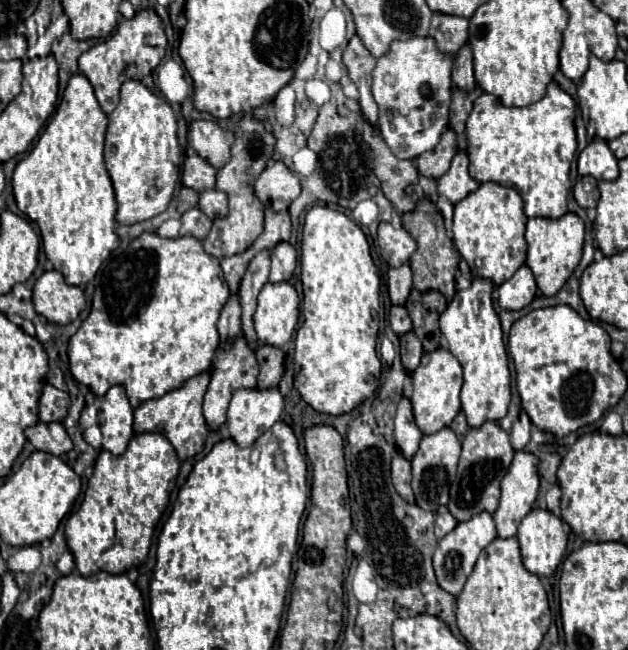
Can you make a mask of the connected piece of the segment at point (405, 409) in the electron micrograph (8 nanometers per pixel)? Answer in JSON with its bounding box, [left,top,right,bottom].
[394,397,422,459]

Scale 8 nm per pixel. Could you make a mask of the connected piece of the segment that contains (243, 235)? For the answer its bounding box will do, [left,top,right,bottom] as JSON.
[202,113,276,257]

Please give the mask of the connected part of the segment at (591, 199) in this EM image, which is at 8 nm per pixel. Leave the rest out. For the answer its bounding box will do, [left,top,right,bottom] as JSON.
[574,177,598,209]

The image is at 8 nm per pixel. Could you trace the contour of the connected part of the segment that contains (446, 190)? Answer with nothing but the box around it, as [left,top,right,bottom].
[438,151,478,203]

